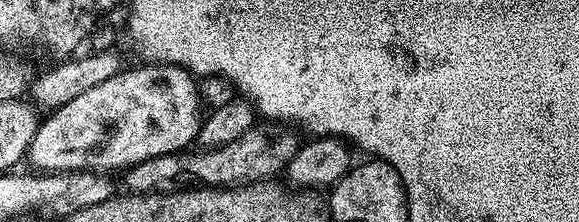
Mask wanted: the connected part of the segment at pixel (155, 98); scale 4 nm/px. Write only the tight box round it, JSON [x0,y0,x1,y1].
[28,63,200,173]

